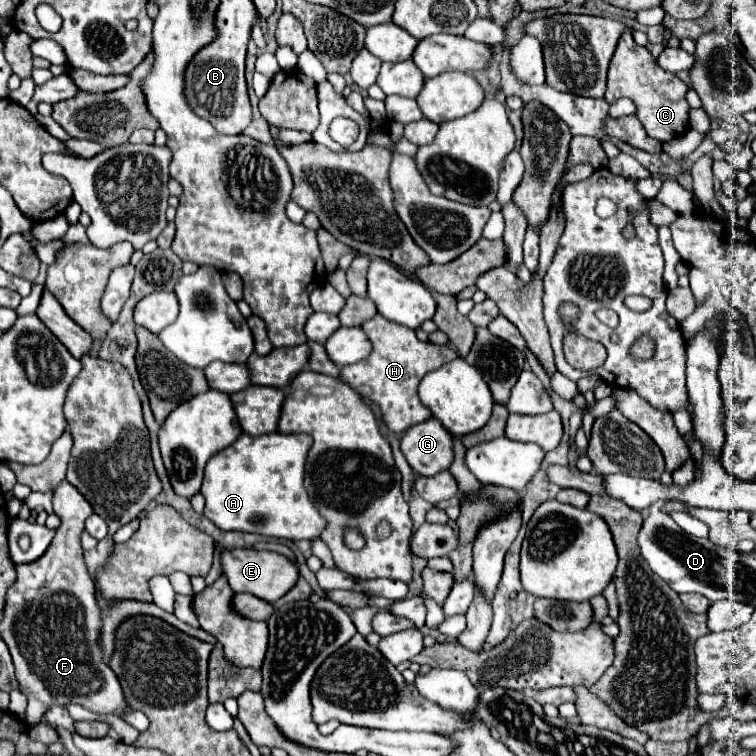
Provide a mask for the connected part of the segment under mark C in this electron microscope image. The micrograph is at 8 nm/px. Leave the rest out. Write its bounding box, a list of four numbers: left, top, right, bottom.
[606,30,690,142]

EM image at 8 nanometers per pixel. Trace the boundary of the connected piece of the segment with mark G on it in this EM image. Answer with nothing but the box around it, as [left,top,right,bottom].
[400,418,454,476]

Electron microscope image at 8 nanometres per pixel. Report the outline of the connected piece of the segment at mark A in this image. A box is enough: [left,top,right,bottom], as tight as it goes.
[202,434,324,540]

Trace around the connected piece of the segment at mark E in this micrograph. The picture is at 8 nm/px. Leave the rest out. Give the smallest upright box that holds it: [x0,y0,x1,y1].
[220,548,298,604]

